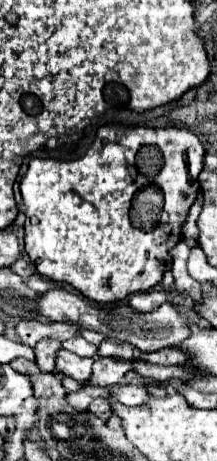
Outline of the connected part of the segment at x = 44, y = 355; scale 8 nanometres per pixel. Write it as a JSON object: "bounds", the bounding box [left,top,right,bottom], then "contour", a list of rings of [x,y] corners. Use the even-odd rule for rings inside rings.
{"bounds":[34,339,62,371],"contour":[[[42,339],[38,341],[38,345],[34,347],[34,355],[36,355],[36,365],[40,371],[54,371],[54,357],[56,357],[56,351],[60,349],[62,345],[58,341],[52,341],[52,339]]]}

